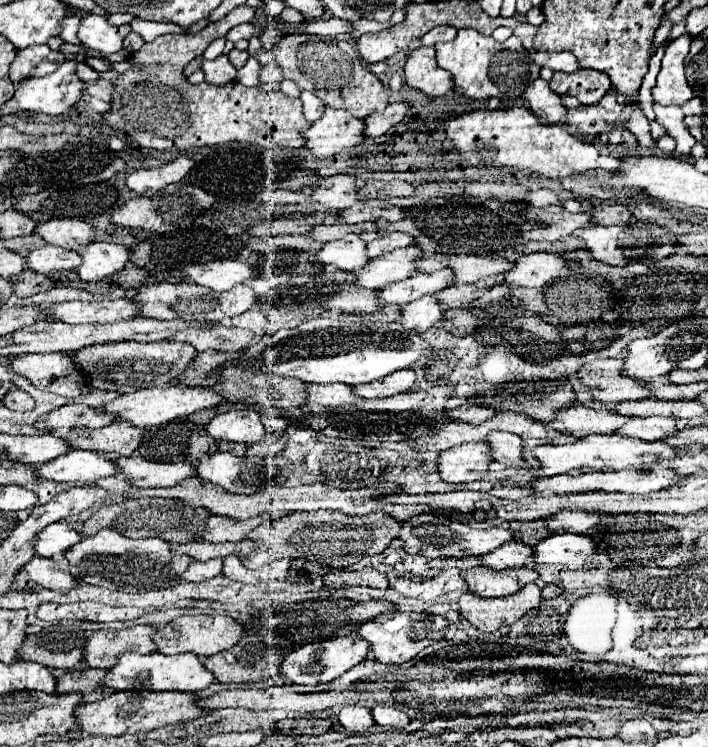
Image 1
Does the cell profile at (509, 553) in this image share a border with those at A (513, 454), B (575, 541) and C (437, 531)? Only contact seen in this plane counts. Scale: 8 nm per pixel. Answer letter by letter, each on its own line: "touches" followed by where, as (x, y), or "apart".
A: apart
B: touches (533, 555)
C: touches (497, 547)

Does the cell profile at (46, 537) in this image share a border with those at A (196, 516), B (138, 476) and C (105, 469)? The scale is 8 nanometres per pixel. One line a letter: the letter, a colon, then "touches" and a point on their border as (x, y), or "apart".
A: touches (80, 532)
B: apart
C: apart

